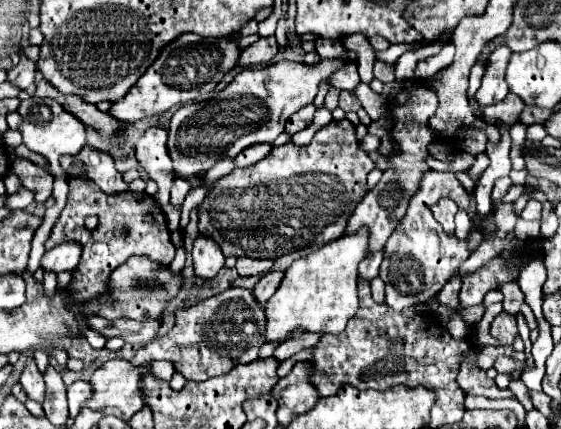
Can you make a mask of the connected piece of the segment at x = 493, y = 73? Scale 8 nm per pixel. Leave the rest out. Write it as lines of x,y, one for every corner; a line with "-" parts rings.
500,45
492,53
492,65
488,65
488,69
482,77
482,85
476,93
476,103
480,107
478,113
482,113
482,109
488,105
504,101
504,97
508,95
508,83
504,79
504,71
506,71
510,55
512,53
508,53
508,49
504,49
504,45

